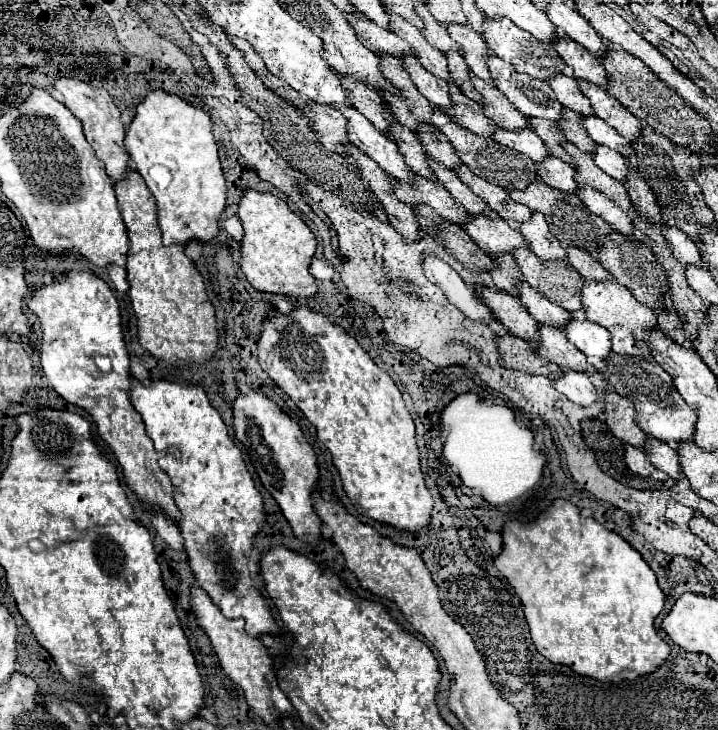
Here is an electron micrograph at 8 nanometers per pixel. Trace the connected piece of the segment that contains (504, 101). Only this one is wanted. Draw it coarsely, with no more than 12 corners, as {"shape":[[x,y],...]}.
{"shape":[[471,77],[481,107],[497,127],[527,127],[509,99],[491,83]]}

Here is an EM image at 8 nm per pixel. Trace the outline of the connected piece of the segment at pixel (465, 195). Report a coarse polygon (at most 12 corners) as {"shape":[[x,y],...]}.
{"shape":[[427,157],[435,177],[469,213],[493,215],[455,171]]}

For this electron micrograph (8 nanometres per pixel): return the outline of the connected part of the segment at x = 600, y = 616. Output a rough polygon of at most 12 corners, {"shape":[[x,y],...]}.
{"shape":[[565,499],[495,567],[537,651],[633,681],[669,659],[665,593]]}

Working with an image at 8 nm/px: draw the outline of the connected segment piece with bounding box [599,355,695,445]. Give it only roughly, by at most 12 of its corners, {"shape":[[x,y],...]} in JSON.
{"shape":[[613,355],[599,371],[633,401],[645,433],[693,441],[695,411],[653,359]]}

